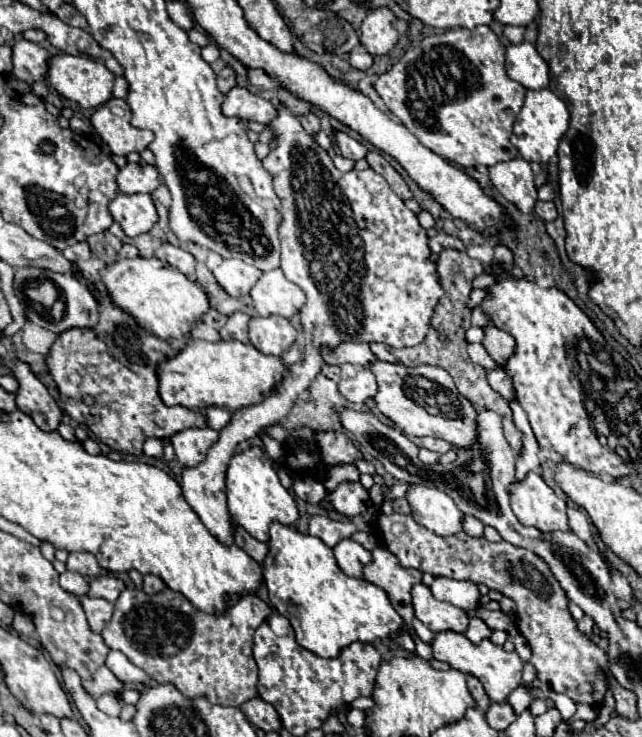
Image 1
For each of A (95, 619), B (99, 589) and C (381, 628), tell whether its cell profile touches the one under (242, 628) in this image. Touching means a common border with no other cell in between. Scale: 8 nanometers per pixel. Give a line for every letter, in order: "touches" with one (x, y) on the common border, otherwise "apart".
A: touches (109, 619)
B: touches (119, 594)
C: touches (269, 605)

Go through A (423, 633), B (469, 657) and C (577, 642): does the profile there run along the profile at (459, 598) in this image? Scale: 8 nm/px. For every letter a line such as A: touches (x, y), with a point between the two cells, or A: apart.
A: apart
B: apart
C: touches (458, 579)

